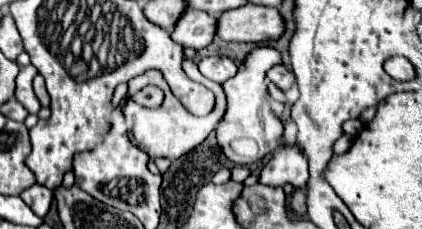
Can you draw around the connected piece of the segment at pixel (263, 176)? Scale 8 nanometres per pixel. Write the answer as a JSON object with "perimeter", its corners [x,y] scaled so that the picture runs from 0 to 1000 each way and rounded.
{"perimeter":[[[673,624],[654,668],[649,686],[626,721],[621,755],[616,755],[616,799],[626,808],[678,808],[678,799],[692,799],[697,817],[716,817],[730,799],[730,694],[720,677],[720,659],[697,633],[697,624]]]}

